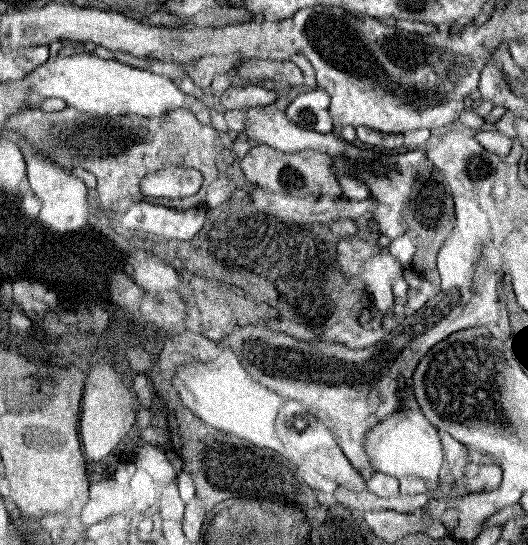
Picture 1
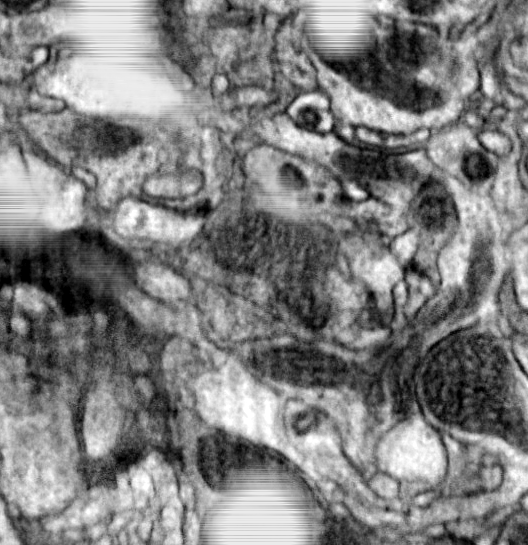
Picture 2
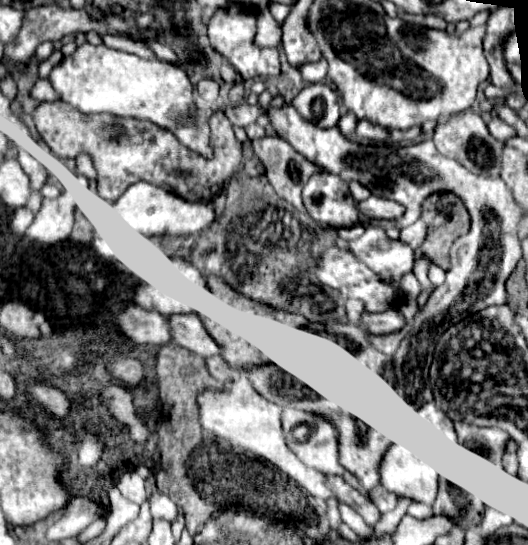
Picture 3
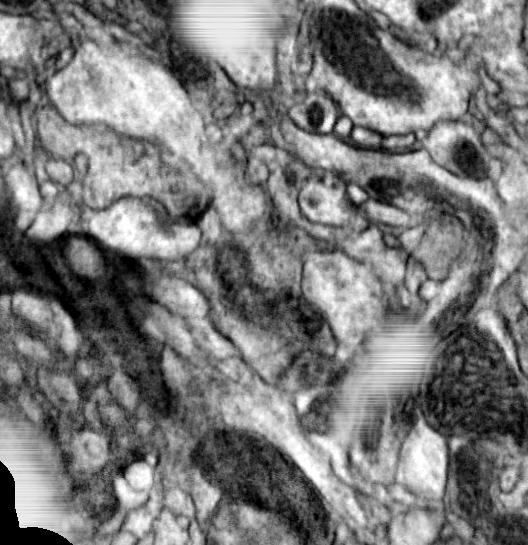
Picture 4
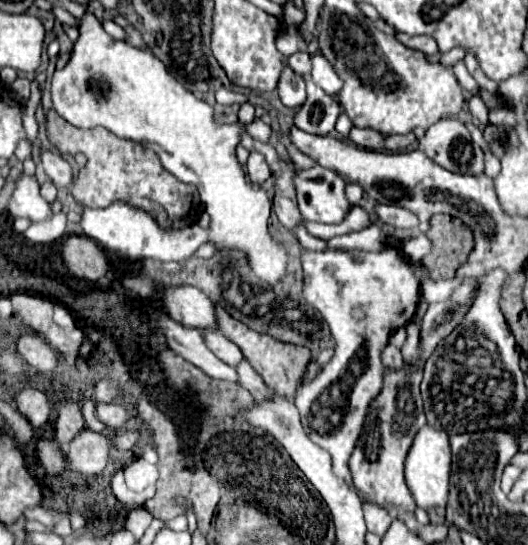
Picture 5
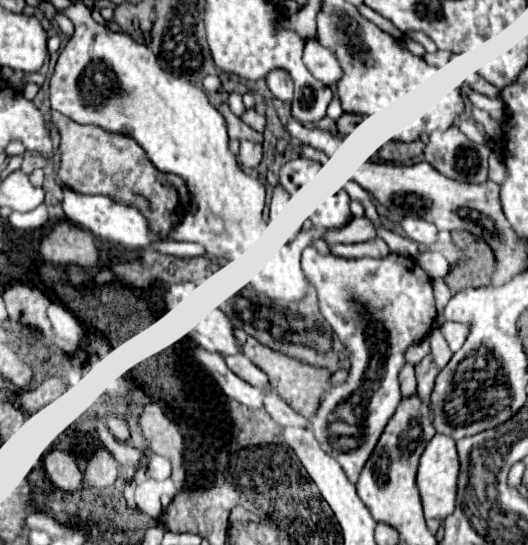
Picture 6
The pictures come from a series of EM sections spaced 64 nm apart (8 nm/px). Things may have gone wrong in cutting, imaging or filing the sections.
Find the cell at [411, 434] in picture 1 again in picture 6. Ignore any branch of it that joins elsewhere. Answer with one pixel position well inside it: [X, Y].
[438, 472]

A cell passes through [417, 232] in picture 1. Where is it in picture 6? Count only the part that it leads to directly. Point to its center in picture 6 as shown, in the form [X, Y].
[475, 271]

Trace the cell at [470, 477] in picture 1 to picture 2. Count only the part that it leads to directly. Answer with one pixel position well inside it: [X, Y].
[492, 477]

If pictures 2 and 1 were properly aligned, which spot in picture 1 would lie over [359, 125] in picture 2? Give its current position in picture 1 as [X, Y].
[359, 125]

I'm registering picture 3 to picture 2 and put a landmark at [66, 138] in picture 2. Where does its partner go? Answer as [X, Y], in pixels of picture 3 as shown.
[70, 133]

